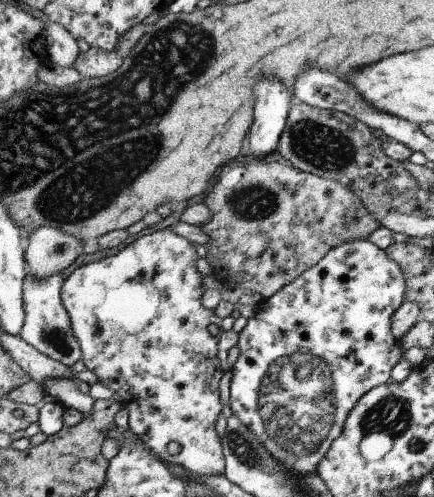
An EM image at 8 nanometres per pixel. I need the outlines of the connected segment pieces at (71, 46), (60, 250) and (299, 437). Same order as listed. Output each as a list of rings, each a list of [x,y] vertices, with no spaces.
[[[46,20],[44,23],[44,49],[48,52],[48,60],[65,68],[72,68],[73,60],[79,54],[75,39],[59,23]]]
[[[50,226],[37,228],[24,241],[23,258],[27,274],[35,280],[45,280],[59,274],[82,253],[83,243],[75,236]]]
[[[367,239],[347,240],[347,242],[331,248],[329,252],[325,253],[325,256],[321,257],[321,260],[317,261],[317,264],[304,270],[295,280],[282,286],[277,292],[274,292],[266,299],[262,299],[255,306],[256,309],[253,316],[247,319],[247,323],[243,329],[238,332],[236,346],[239,348],[239,354],[230,369],[231,378],[228,387],[228,405],[231,414],[255,436],[255,440],[261,444],[261,448],[265,448],[267,454],[273,456],[273,460],[277,460],[279,464],[283,464],[285,468],[289,468],[289,472],[293,472],[297,476],[315,474],[317,464],[321,462],[321,458],[325,456],[325,452],[329,450],[329,446],[331,446],[333,440],[341,434],[343,422],[345,422],[345,418],[347,418],[353,405],[370,388],[389,381],[391,368],[401,359],[402,351],[399,346],[399,341],[391,336],[389,318],[391,318],[391,314],[404,301],[404,288],[405,279],[403,278],[401,268],[385,254],[383,249],[379,249]]]

